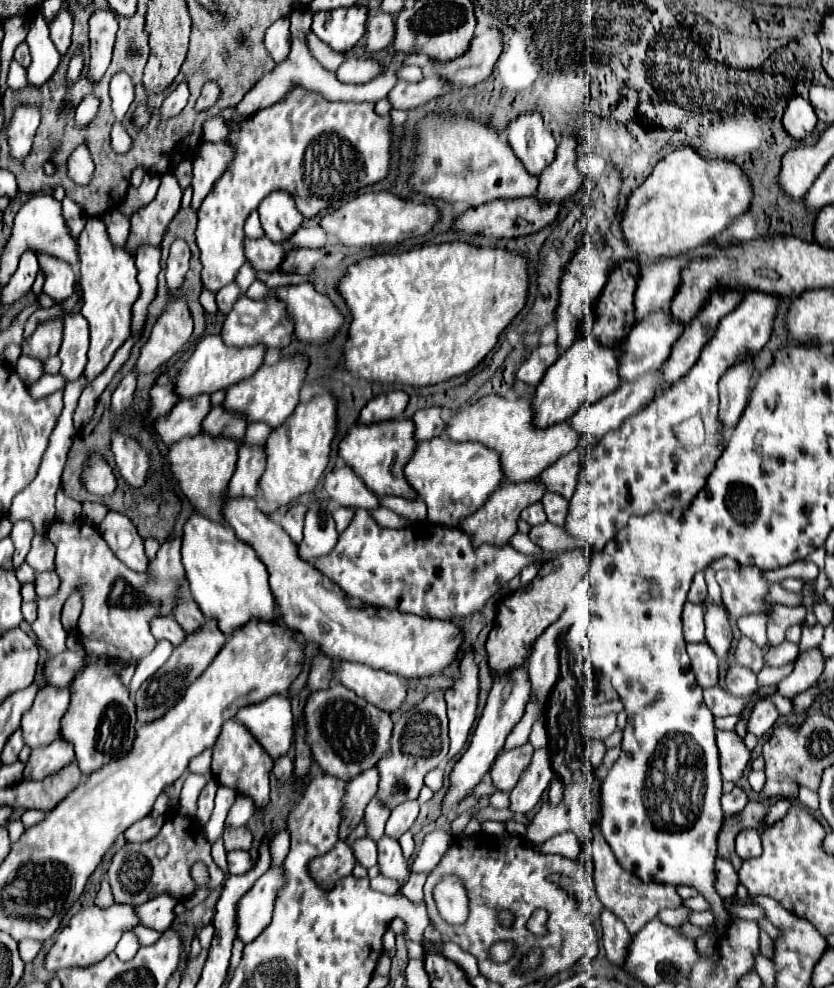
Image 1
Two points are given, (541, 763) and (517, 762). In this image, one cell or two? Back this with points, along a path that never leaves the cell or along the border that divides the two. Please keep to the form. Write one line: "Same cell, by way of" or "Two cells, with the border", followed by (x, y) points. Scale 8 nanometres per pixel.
Two cells, with the border (509, 793), (517, 785), (528, 763), (531, 763), (534, 749)

